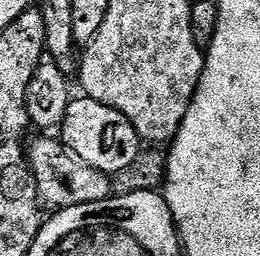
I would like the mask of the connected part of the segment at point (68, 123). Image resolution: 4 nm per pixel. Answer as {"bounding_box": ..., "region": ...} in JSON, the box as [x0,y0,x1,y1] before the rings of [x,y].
{"bounding_box":[61,98,141,174],"region":[[[86,98],[72,99],[68,112],[61,125],[61,139],[69,150],[75,151],[83,161],[89,162],[97,170],[114,174],[132,166],[141,151],[141,141],[137,130],[133,130],[133,122],[125,118],[117,110],[105,106],[96,100]]]}

